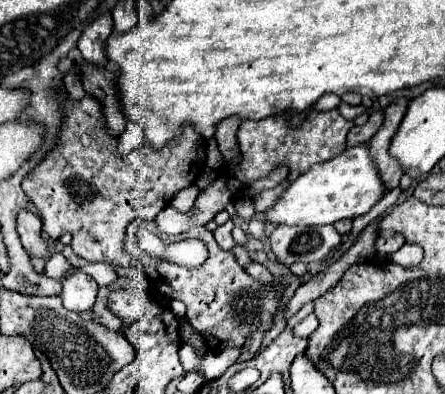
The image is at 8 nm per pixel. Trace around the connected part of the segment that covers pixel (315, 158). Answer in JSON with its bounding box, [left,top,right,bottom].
[154,110,354,234]

